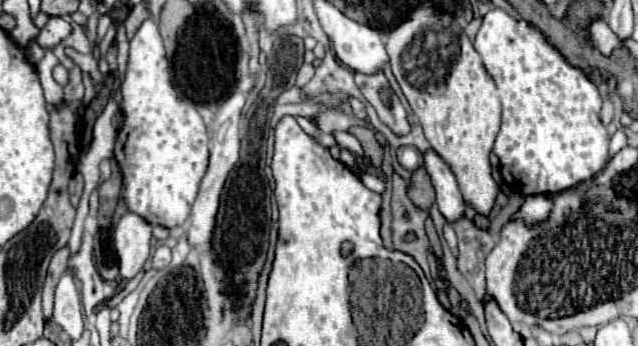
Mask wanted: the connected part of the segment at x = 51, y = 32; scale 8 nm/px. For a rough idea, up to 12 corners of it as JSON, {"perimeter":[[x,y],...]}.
{"perimeter":[[54,16],[42,28],[38,42],[52,50],[72,34],[64,18]]}

